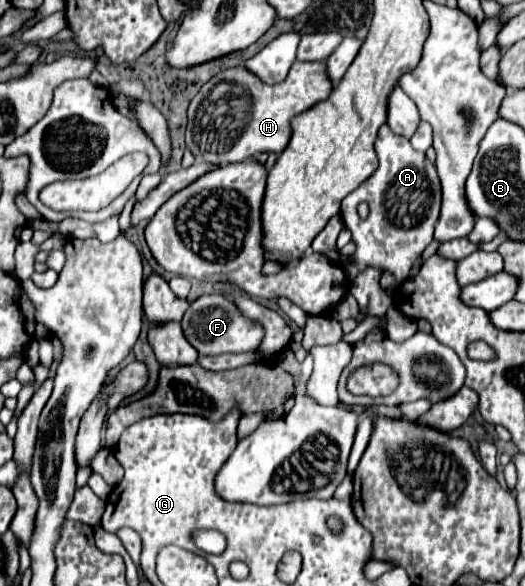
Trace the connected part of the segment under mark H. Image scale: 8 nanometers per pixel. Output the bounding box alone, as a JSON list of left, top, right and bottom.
[186,62,332,164]

